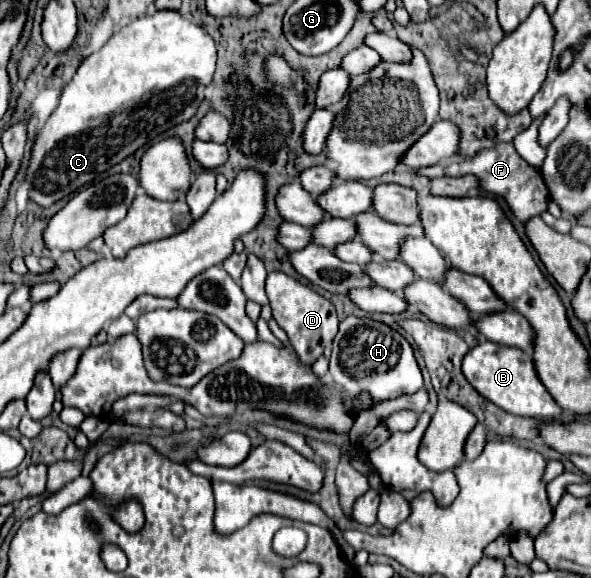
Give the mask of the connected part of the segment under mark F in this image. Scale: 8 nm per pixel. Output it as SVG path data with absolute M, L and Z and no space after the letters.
M514 143L512 145L496 145L496 149L482 149L480 153L476 153L476 157L454 161L444 169L444 175L452 175L452 177L474 175L474 177L478 177L480 187L486 193L502 197L508 203L514 217L520 219L522 223L528 221L530 217L536 217L542 211L546 211L546 205L550 201L550 193L548 193L548 189L544 185L542 173L538 169L534 169L532 165L528 165L516 153Z

